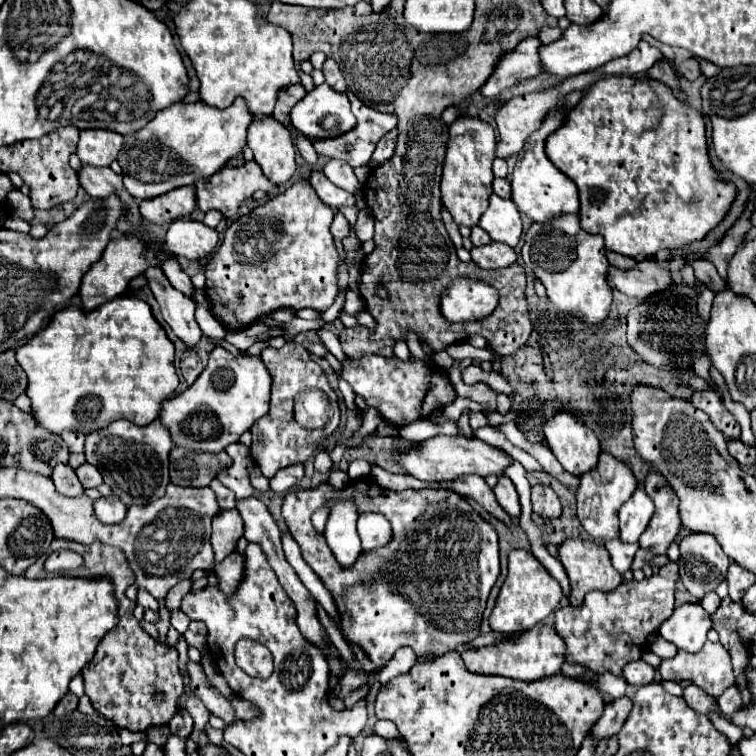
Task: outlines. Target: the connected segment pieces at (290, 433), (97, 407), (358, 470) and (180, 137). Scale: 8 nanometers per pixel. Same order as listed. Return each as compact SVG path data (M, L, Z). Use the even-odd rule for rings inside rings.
M290 340L280 350L266 348L262 352L262 358L264 358L264 362L266 362L266 366L274 378L274 384L272 384L270 412L250 428L250 432L252 432L250 454L252 454L254 462L260 466L262 474L266 478L272 478L280 468L286 468L290 464L302 464L310 456L314 456L314 452L320 448L322 440L326 440L338 428L340 410L338 410L338 402L336 402L336 392L330 388L322 368L310 358L310 354L306 352L306 348L302 344L296 344ZM304 388L318 388L318 390L326 392L326 396L330 398L332 420L328 420L322 428L310 430L310 428L306 428L294 420L294 398Z
M122 294L90 312L70 304L56 312L44 330L16 350L16 360L28 376L26 394L32 400L36 422L54 434L64 430L90 434L118 418L130 418L130 422L146 426L158 418L160 404L178 388L174 344L152 316L150 306L132 294Z
M354 460L354 462L350 462L350 468L348 468L350 480L364 478L364 476L368 476L368 472L370 472L370 464L366 460Z
M240 96L224 110L212 108L204 102L176 102L160 110L152 122L126 138L118 154L124 188L134 198L148 200L216 174L216 170L242 154L242 148L246 146L246 128L252 120L254 114Z

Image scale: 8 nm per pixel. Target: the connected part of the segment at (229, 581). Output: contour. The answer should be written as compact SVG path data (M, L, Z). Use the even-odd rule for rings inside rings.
M232 552L226 560L222 560L218 566L216 566L216 576L218 576L218 586L230 594L236 590L236 586L240 584L242 580L242 572L244 572L244 558L242 554L238 552Z

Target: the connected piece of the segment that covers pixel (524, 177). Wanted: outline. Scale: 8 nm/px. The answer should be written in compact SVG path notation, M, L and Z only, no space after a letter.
M560 98L560 102L554 106L554 110L548 110L542 126L532 134L532 138L526 140L524 150L522 150L524 156L516 162L514 172L512 172L512 182L510 182L510 186L512 186L512 202L532 222L546 222L546 220L550 220L554 216L560 216L560 214L578 214L578 210L580 210L576 184L566 174L562 174L548 160L548 156L544 152L546 138L564 124L566 116L568 116L566 98Z

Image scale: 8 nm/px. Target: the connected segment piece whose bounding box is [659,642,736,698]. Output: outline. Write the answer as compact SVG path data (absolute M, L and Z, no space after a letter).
M706 642L696 654L678 650L672 660L662 660L659 672L664 681L690 681L714 698L736 682L728 650L714 642Z

